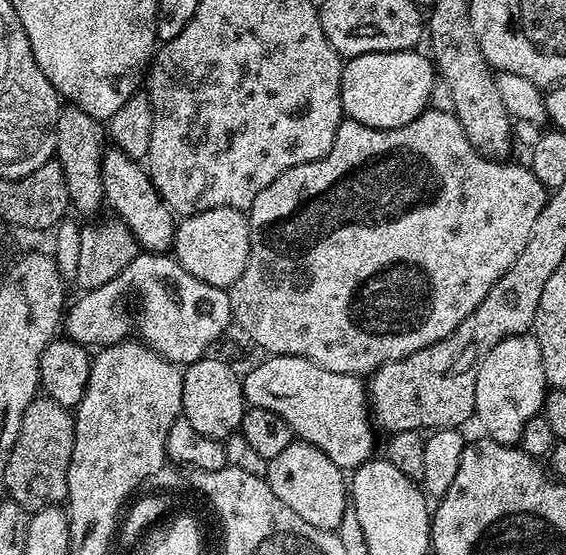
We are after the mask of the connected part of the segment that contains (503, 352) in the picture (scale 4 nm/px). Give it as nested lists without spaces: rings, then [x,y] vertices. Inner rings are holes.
[[[535,333],[510,336],[502,340],[502,344],[494,344],[494,348],[490,348],[488,355],[480,361],[478,384],[474,384],[475,421],[477,423],[480,421],[480,426],[484,429],[481,431],[487,437],[507,446],[515,446],[519,443],[526,424],[530,424],[530,420],[537,418],[543,411],[544,398],[549,389],[546,368],[542,364],[542,348],[538,344]]]

